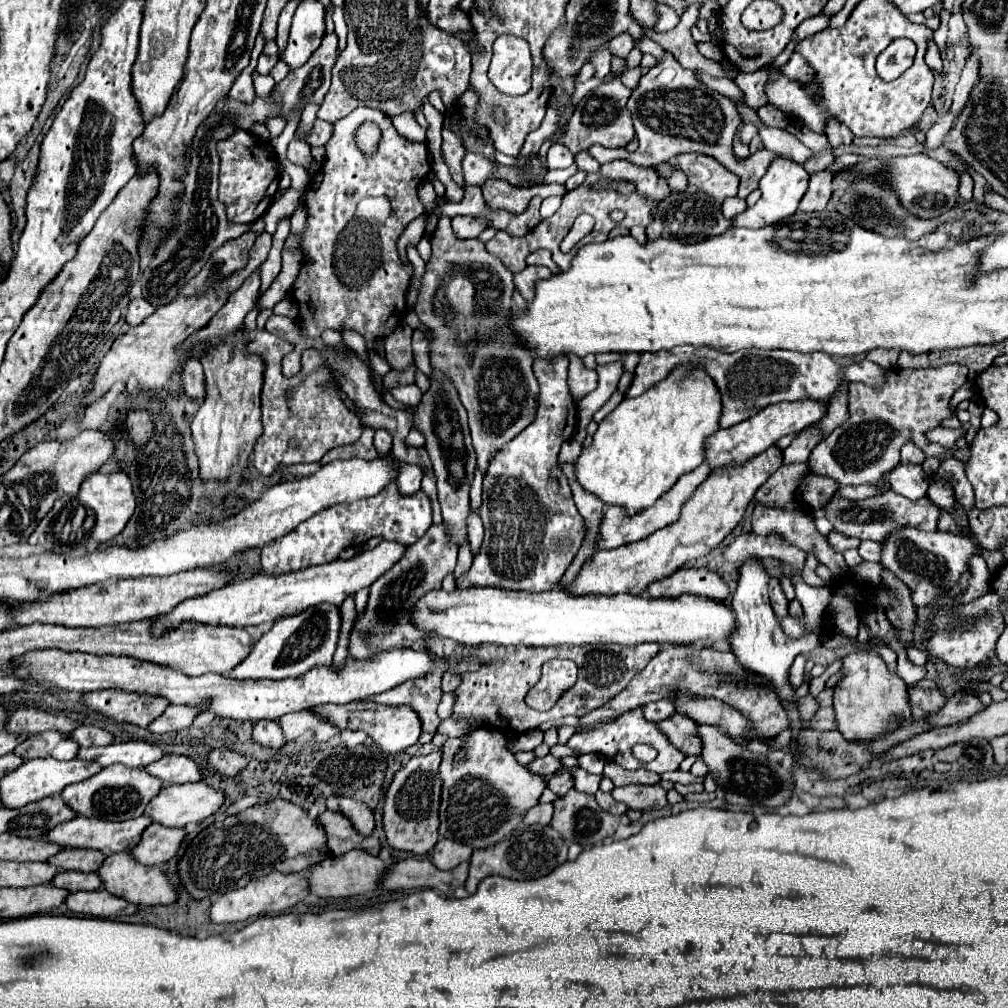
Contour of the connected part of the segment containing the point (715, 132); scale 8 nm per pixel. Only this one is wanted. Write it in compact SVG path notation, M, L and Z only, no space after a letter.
M643 36L639 42L635 40L635 46L657 58L657 64L645 76L641 76L637 88L633 90L627 102L627 108L633 114L633 126L639 138L639 148L629 153L625 148L603 148L593 144L587 148L587 152L599 164L625 159L637 166L659 166L683 152L705 154L715 158L719 164L723 164L727 170L735 172L741 178L737 196L747 198L749 192L759 188L761 176L767 172L769 164L779 154L763 148L747 158L737 158L731 146L733 136L727 130L727 114L737 114L733 102L723 94L707 88L703 82L699 82L695 72L685 70L669 52L649 37Z

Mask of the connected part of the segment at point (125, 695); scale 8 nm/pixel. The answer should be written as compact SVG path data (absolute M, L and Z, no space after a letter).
M99 690L83 694L81 702L93 710L101 712L103 716L115 720L133 724L139 728L145 728L151 720L161 716L167 708L167 700L147 696L147 694L135 694L135 692L119 692L119 690Z

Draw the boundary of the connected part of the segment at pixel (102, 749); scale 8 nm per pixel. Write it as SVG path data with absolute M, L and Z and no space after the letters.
M131 740L131 742L115 742L109 746L93 746L93 748L79 748L77 760L89 760L97 762L99 766L111 766L111 764L123 764L127 768L139 768L147 766L163 756L161 748L143 740Z

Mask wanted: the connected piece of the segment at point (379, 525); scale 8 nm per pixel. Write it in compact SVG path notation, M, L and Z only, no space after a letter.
M389 484L373 498L357 500L351 504L335 504L301 522L289 534L269 542L261 550L263 572L267 576L283 576L295 570L303 570L317 564L327 564L339 558L339 552L349 546L361 546L373 536L385 540L397 540L405 546L415 544L431 526L431 502L423 492L403 498L395 484Z

